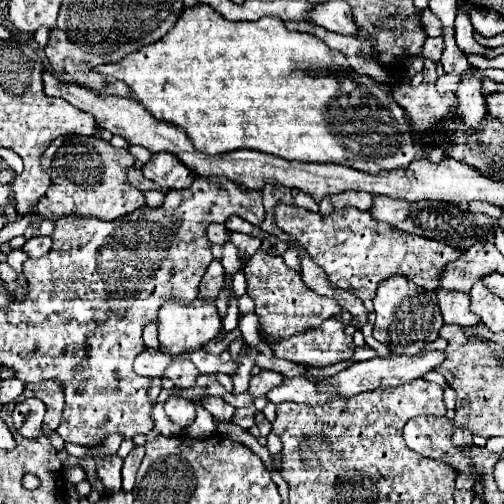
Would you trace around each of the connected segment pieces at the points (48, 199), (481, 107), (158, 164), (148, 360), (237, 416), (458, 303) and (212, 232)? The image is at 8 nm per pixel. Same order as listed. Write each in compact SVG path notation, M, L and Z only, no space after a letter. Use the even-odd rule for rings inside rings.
M68 136L52 160L52 184L38 200L36 212L46 220L60 216L92 216L98 220L116 220L144 206L144 194L126 180L134 158L128 150L116 150L98 136Z
M470 66L460 74L458 80L458 108L462 112L462 120L470 124L470 128L480 128L480 120L486 116L486 100L482 96L482 84L486 78L478 74L480 70Z
M168 152L154 154L152 160L142 166L142 174L148 180L158 182L164 190L188 188L192 184L192 180L196 178L188 168L184 168L184 164L180 160L176 160Z
M144 348L144 352L140 352L134 360L134 370L142 376L148 378L160 378L164 376L166 366L172 362L172 356L164 356L164 352L160 352L158 348Z
M250 406L250 408L238 408L232 416L232 422L238 424L240 428L244 430L250 430L254 426L254 414L256 414L256 408Z
M438 290L438 304L442 310L442 318L446 324L456 324L462 328L470 328L480 322L476 314L470 310L470 296L462 292L446 292Z
M210 224L210 226L206 228L206 232L208 232L208 240L210 240L212 244L224 244L224 242L228 242L226 226L224 226L224 224Z

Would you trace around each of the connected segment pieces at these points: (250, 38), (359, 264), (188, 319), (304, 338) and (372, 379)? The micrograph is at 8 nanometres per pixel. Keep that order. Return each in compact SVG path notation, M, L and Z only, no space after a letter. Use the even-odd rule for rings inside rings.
M198 4L196 8L186 10L184 16L180 16L180 20L174 24L174 28L164 38L160 38L158 42L154 42L150 46L140 48L138 52L122 58L120 62L100 66L100 70L104 74L114 76L116 80L126 82L132 88L134 98L138 98L138 102L144 104L144 108L154 118L182 128L186 132L186 136L192 140L192 146L196 150L204 152L204 154L224 154L224 152L232 152L232 150L240 150L240 148L250 148L250 150L274 154L274 156L280 156L280 158L286 158L286 160L318 162L318 164L322 164L322 162L324 164L342 164L342 166L356 168L356 170L362 170L362 172L380 172L380 170L392 170L392 168L406 168L416 158L418 148L416 148L416 144L412 140L410 122L408 122L404 110L400 108L400 104L390 94L386 84L380 84L380 82L372 80L370 76L356 74L348 66L344 54L328 48L322 40L318 40L312 34L286 30L284 22L276 20L272 16L264 16L264 18L260 18L256 22L228 22L216 10L208 8L206 4Z
M280 204L274 220L280 230L290 234L306 248L306 252L328 274L334 286L352 290L362 300L372 300L378 282L394 274L406 276L412 284L422 286L424 290L436 290L444 266L464 254L464 250L452 244L400 232L398 228L378 222L370 216L370 212L362 212L358 208L336 208L332 214L322 216L320 212Z
M196 298L190 304L180 304L176 300L166 300L158 312L158 340L168 354L192 352L198 350L202 344L216 338L220 332L220 316L216 312L214 300Z
M332 318L320 328L312 328L300 336L290 336L288 340L278 340L272 350L278 358L322 368L348 360L354 354L354 344L352 336L344 334L344 324Z
M428 350L428 352L418 352L418 354L404 354L404 356L396 356L390 354L388 358L372 358L372 360L364 360L364 362L356 362L350 368L334 374L334 376L326 376L326 378L308 378L308 376L296 376L296 378L284 378L284 382L276 388L272 388L266 396L270 402L280 404L280 402L298 402L298 404L308 404L308 406L316 406L316 404L326 404L330 398L338 396L338 398L348 398L348 396L356 396L360 392L366 390L376 390L376 388L388 388L388 386L400 386L406 384L414 378L422 378L424 374L428 374L430 370L434 370L438 364L441 364L445 358L444 351Z

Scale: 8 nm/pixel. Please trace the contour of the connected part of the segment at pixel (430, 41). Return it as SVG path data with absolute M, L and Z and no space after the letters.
M426 38L424 46L422 46L422 56L432 60L432 62L440 62L442 50L444 50L444 40L442 38Z

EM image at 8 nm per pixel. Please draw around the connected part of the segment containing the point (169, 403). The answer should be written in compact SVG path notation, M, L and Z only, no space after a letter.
M170 398L164 402L164 412L168 414L168 418L186 428L194 422L194 402L186 400L186 398Z

